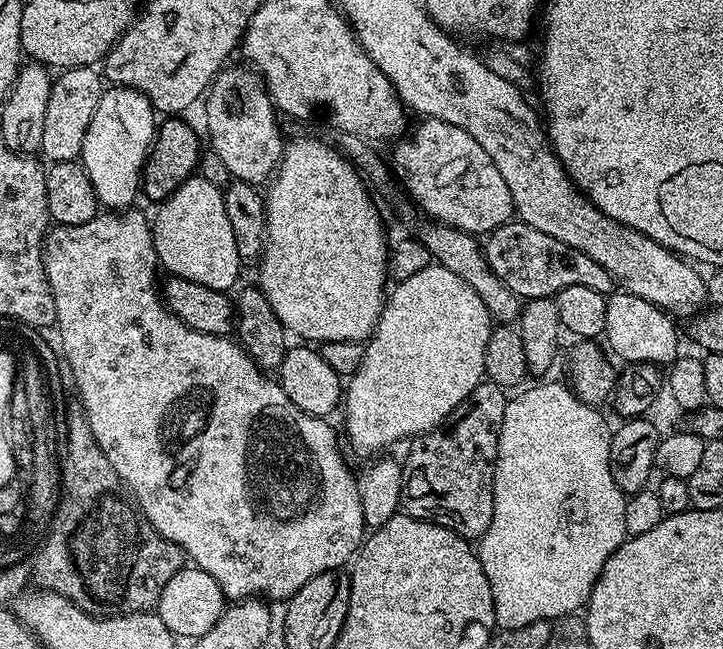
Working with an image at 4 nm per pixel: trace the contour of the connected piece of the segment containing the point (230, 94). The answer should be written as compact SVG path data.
M248 66L232 67L220 69L203 101L204 116L208 119L206 140L214 154L222 158L232 180L260 186L279 168L286 140L280 137L280 128L276 125L278 109L272 103L260 73Z

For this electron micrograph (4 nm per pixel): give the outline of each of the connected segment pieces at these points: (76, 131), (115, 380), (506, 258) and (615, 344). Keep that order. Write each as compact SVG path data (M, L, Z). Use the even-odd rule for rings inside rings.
M92 66L66 68L53 79L39 151L39 155L45 161L52 164L79 161L82 142L86 142L86 130L90 130L90 118L94 118L94 110L98 110L98 102L104 91L106 91L105 81L101 73Z
M116 210L116 211L113 211L113 212L112 212L112 213L111 213L111 214L98 214L98 215L97 215L97 216L96 216L96 217L94 217L94 218L93 218L93 219L92 219L92 220L91 220L91 221L90 221L90 222L82 222L82 223L81 223L81 224L61 224L61 225L59 225L59 226L56 226L56 227L53 227L53 228L52 228L52 229L51 229L51 231L49 231L49 233L48 233L48 235L47 235L47 237L46 237L46 239L45 239L45 241L44 241L44 269L45 269L45 270L46 270L46 274L47 274L47 275L48 275L48 281L49 281L49 282L50 282L50 290L51 290L51 291L52 291L52 293L53 293L53 294L54 294L54 306L55 306L55 307L56 307L56 323L55 323L55 325L54 325L54 328L55 328L55 331L57 331L57 330L58 330L58 331L60 331L60 344L61 344L61 346L62 346L62 347L64 347L64 354L63 354L63 350L62 350L62 360L63 360L63 363L64 363L64 364L65 364L65 365L66 365L66 363L68 363L68 368L69 368L69 370L70 370L70 371L72 371L72 380L73 380L73 382L74 382L74 383L76 383L76 392L77 392L77 394L78 394L78 395L80 395L80 400L78 400L78 404L79 404L79 407L81 407L81 408L83 408L83 410L84 410L84 417L86 417L86 419L87 419L87 420L88 420L88 425L89 425L89 426L90 426L90 430L91 430L91 431L92 431L92 433L93 433L93 434L94 434L94 442L98 442L98 446L99 446L99 447L100 447L100 449L101 449L101 450L102 450L102 454L106 454L106 458L110 458L110 466L114 466L114 470L115 470L115 471L116 471L116 473L117 473L117 474L118 474L118 478L119 478L119 479L120 479L120 483L121 483L121 485L124 485L124 486L126 486L126 488L129 488L129 490L128 490L128 489L127 489L127 491L128 491L128 492L129 492L129 493L130 493L130 496L131 496L131 499L132 499L132 500L133 500L133 501L134 501L134 503L135 503L135 505L136 505L136 507L137 507L137 508L139 508L139 509L140 509L140 511L141 511L141 512L143 512L143 514L144 514L144 516L145 516L145 518L146 518L146 519L147 519L147 520L148 520L148 521L149 521L149 522L150 522L150 526L151 526L151 527L152 527L152 529L153 529L153 530L155 530L155 531L156 531L156 532L157 532L157 534L159 534L159 536L161 536L161 537L162 537L162 538L166 538L166 539L167 539L167 540L168 540L168 541L169 541L169 542L170 542L170 543L171 543L171 544L176 544L176 545L178 545L178 547L180 547L180 551L181 551L181 553L183 553L183 555L184 555L184 556L185 556L185 557L187 557L187 559L188 559L188 556L189 556L189 558L190 558L190 559L192 559L192 560L189 560L189 561L191 561L191 563L192 563L192 564L193 564L193 565L195 565L195 567L198 567L198 568L201 568L201 569L202 569L202 570L206 570L206 574L210 574L210 578L214 578L214 582L218 582L218 586L219 586L219 587L220 587L220 589L221 589L221 590L222 590L222 594L223 594L223 595L224 595L224 599L225 599L225 601L228 601L228 602L239 602L239 601L241 601L241 600L247 600L247 599L249 599L249 598L252 598L252 597L255 597L255 596L256 596L256 595L257 595L257 594L259 594L259 595L260 595L260 596L261 596L261 597L263 597L263 599L264 599L264 600L265 600L265 601L268 601L268 602L273 602L273 601L272 601L272 600L281 600L281 602L287 602L287 601L289 601L289 600L291 600L291 599L292 599L292 595L294 595L294 594L295 594L295 593L296 593L296 592L297 592L297 591L298 591L298 590L302 590L302 586L306 586L306 582L310 582L310 578L314 578L314 577L315 577L315 576L317 576L317 575L318 575L318 574L322 574L322 573L323 573L323 572L334 572L334 571L337 571L337 570L340 570L340 569L343 569L343 568L344 568L344 567L345 567L345 565L347 565L347 564L348 564L348 563L349 563L349 561L351 561L351 560L352 560L352 559L353 559L353 557L355 557L355 556L356 556L356 555L357 555L357 553L359 553L359 551L360 551L360 549L361 549L361 547L362 547L362 545L363 545L363 543L364 543L364 541L365 541L365 539L366 539L366 525L365 525L365 522L364 522L364 519L363 519L363 518L362 518L362 498L361 498L361 497L360 497L360 486L359 486L359 483L358 483L358 476L357 476L357 473L356 473L356 476L355 476L355 474L354 474L354 473L352 473L352 472L351 472L351 470L350 470L350 469L348 469L348 464L347 464L347 462L346 462L346 461L344 461L344 456L343 456L343 454L342 454L342 453L340 453L340 444L341 444L341 448L342 448L342 440L341 440L341 437L340 437L340 440L339 440L339 438L338 438L338 437L336 437L336 432L335 432L335 430L334 430L334 429L332 429L332 428L331 428L331 426L330 426L330 425L328 425L328 423L329 423L329 421L328 421L328 420L327 420L327 419L325 419L325 417L323 417L323 416L311 416L311 415L310 415L310 414L306 414L306 410L298 410L298 406L294 406L294 402L290 402L290 398L286 398L286 390L282 390L282 386L281 386L281 385L280 385L280 384L279 384L279 383L278 383L278 382L277 382L277 381L276 381L276 380L275 380L275 379L273 379L273 377L272 377L272 380L271 380L271 378L270 378L270 377L268 377L268 376L271 376L271 375L269 375L269 373L268 373L268 372L267 372L267 371L265 371L265 369L263 369L263 368L260 368L260 367L259 367L259 366L257 366L257 364L255 364L255 363L254 363L254 362L253 362L253 360L252 360L252 358L251 358L251 356L249 356L249 355L248 355L248 353L247 353L247 352L245 352L245 351L244 351L244 349L243 349L243 347L241 347L241 345L240 345L240 344L239 344L239 343L237 343L237 341L236 341L236 340L235 340L235 339L232 339L232 338L229 338L229 337L228 337L228 336L211 336L211 335L210 335L210 334L202 334L202 333L201 333L201 332L199 332L199 331L198 331L198 330L194 330L194 329L193 329L193 328L191 328L191 327L190 327L190 326L186 326L186 322L182 322L182 321L181 321L181 320L180 320L180 319L179 319L179 318L177 318L177 317L176 317L176 315L174 315L174 314L173 314L173 312L171 312L171 311L170 311L170 310L169 310L169 309L168 309L168 308L167 308L167 306L165 306L165 304L164 304L164 301L163 301L163 299L162 299L162 292L161 292L161 289L160 289L160 288L159 288L159 287L158 287L158 280L157 280L157 284L156 284L156 272L157 272L157 273L158 273L158 261L157 261L157 258L156 258L156 247L155 247L155 246L154 246L154 242L153 242L153 241L152 241L152 225L151 225L151 223L150 223L150 220L149 220L149 217L147 217L147 218L146 218L146 217L144 217L144 216L143 216L143 214L142 214L142 213L140 213L140 212L136 212L136 211L137 211L137 210Z
M523 222L504 224L487 233L482 245L490 270L510 288L514 295L525 301L537 300L543 296L555 297L556 293L566 290L566 286L587 286L589 290L598 290L605 294L613 291L612 275L602 266L598 266L598 262L594 262L590 254L582 254L582 250L574 250L574 246L566 246L566 242L558 242L558 238L550 238L550 234L542 234L542 230L534 230L534 226L529 224Z
M623 290L613 291L607 297L607 302L606 326L604 327L603 339L608 340L609 346L612 347L613 353L611 352L611 355L613 357L621 356L624 362L628 364L654 364L657 366L671 365L672 361L677 359L678 351L676 352L676 347L680 344L679 338L676 337L677 321L663 308L646 302L646 298L638 298L634 294Z

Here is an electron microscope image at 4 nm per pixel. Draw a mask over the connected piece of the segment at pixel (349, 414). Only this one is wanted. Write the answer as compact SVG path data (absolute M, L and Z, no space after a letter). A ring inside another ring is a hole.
M435 262L428 264L426 270L421 270L418 274L399 281L395 287L396 289L394 289L393 292L391 289L391 291L387 293L384 309L378 318L376 328L372 331L372 335L368 337L364 344L362 366L358 366L356 373L347 381L346 391L342 396L344 428L348 431L348 440L346 436L347 447L349 444L354 451L361 452L362 455L368 456L367 458L375 457L377 454L391 449L388 447L390 447L391 444L398 443L399 440L408 442L415 437L432 431L433 428L439 428L451 417L452 411L485 379L484 363L486 362L486 346L490 342L490 334L494 327L493 316L488 312L485 303L482 302L478 294L476 294L462 278L458 278L453 271L444 269L440 264Z

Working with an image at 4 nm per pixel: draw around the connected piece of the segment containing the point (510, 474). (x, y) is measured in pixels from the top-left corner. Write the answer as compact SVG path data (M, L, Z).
M536 382L533 388L525 387L517 391L506 406L506 414L502 418L502 430L498 434L498 454L492 483L494 514L490 518L490 526L478 540L478 555L482 562L482 570L486 570L486 578L490 582L496 624L501 629L527 626L539 620L551 622L559 616L579 613L588 603L590 594L602 574L602 566L606 566L614 550L618 550L618 546L622 546L629 537L626 530L626 496L614 482L614 474L610 474L610 442L613 429L608 428L603 414L600 413L601 409L580 400L567 383L564 383L565 385L544 383L548 382Z

